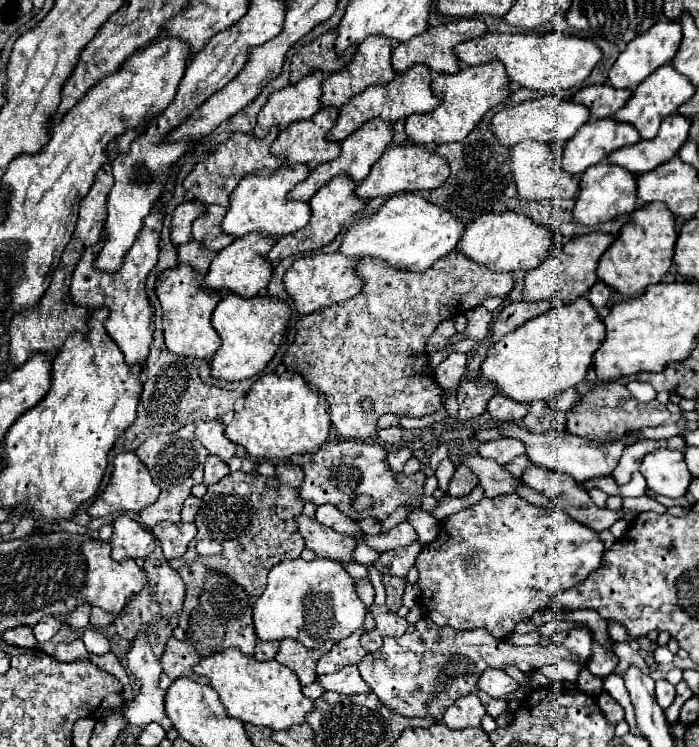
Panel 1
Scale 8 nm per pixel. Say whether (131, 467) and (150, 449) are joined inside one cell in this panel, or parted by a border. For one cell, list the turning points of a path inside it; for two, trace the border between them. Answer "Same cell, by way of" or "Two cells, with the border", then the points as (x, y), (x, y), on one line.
Two cells, with the border (135, 452), (138, 459), (144, 464), (144, 467), (150, 472), (154, 483), (161, 489), (156, 502), (144, 507), (138, 513)

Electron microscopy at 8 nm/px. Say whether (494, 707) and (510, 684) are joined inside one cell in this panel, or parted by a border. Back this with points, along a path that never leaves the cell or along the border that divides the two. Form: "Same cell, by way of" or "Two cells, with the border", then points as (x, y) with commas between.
Two cells, with the border (477, 690), (488, 693), (490, 697), (504, 700)

